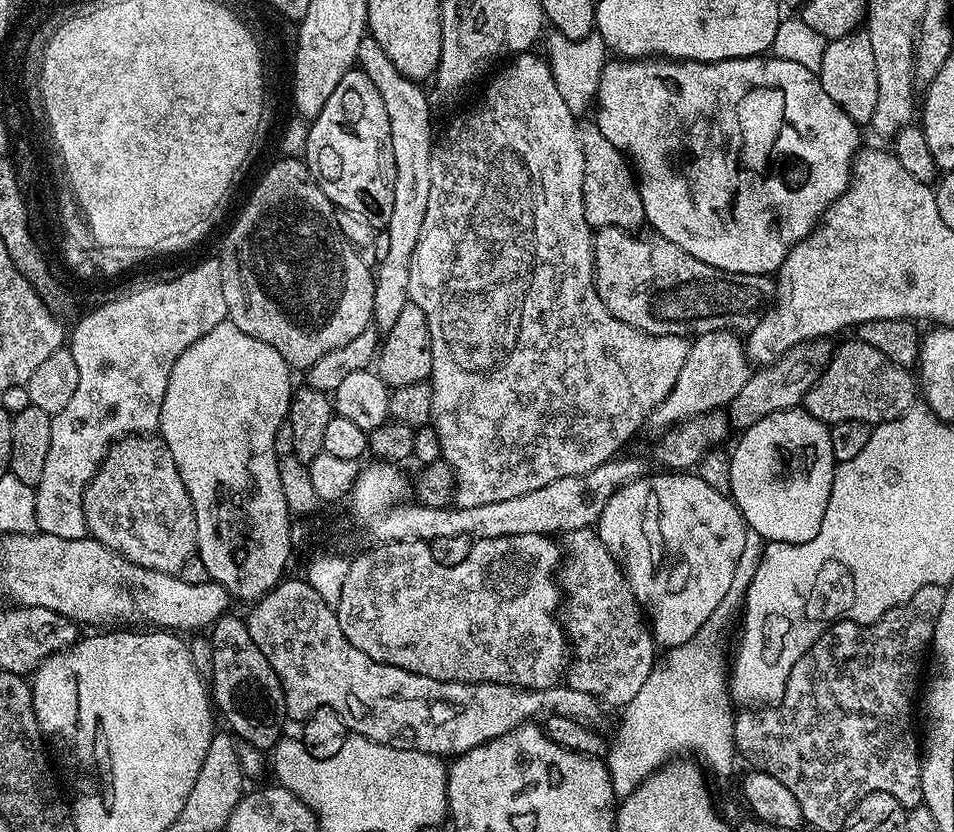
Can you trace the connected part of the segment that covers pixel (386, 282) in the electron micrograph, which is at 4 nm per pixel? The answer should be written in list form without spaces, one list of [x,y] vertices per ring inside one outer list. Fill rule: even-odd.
[[[365,34],[360,39],[356,64],[359,71],[364,72],[370,82],[374,82],[374,90],[378,90],[386,106],[386,118],[390,118],[390,150],[394,150],[394,210],[390,210],[390,222],[386,229],[390,236],[390,246],[386,258],[374,268],[372,307],[372,324],[377,329],[386,330],[398,318],[402,306],[410,303],[410,258],[422,230],[422,218],[426,218],[426,198],[430,198],[430,154],[434,143],[432,112],[428,109],[427,96],[420,89],[423,87],[401,74],[370,34]]]

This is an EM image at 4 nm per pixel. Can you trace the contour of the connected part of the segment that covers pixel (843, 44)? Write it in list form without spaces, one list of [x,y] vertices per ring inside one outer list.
[[[857,30],[837,40],[827,41],[818,79],[822,90],[830,94],[832,101],[848,115],[849,119],[857,126],[867,125],[878,106],[878,80],[874,74],[874,53],[870,51],[867,31]]]

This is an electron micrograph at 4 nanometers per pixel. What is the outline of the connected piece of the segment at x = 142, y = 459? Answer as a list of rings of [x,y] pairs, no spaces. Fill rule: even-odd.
[[[137,434],[116,441],[100,462],[100,469],[84,487],[84,518],[88,536],[102,542],[125,560],[155,572],[179,573],[182,562],[196,552],[194,506],[170,450],[156,434]]]

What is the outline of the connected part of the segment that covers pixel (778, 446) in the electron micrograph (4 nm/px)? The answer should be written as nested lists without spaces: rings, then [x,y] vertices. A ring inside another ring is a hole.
[[[800,406],[770,414],[759,424],[743,429],[740,452],[733,451],[730,456],[730,499],[744,516],[749,529],[763,536],[765,541],[800,544],[810,542],[820,532],[837,465],[834,450],[830,450],[828,429],[829,425]]]

